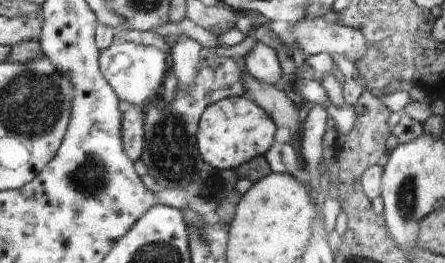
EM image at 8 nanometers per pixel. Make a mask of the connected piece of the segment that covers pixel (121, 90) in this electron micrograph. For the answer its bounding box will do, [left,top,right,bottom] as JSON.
[99,38,171,108]

